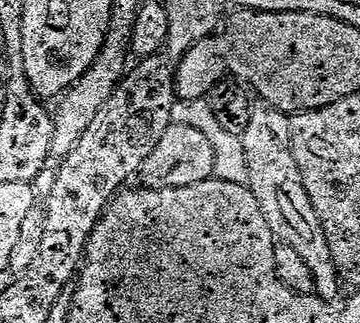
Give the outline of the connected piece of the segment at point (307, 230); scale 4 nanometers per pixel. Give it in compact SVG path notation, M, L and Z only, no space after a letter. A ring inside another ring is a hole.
M261 110L252 113L250 125L240 138L243 154L247 154L247 186L255 194L255 202L259 202L263 218L267 218L267 226L280 243L291 246L303 258L314 278L314 293L323 300L336 301L343 285L335 270L335 258L331 258L331 246L327 246L327 234L323 234L315 206L311 206L311 198L307 198L307 186L303 186L303 174L299 174L299 166L295 166L293 153L286 145L275 142L267 127L265 112Z

